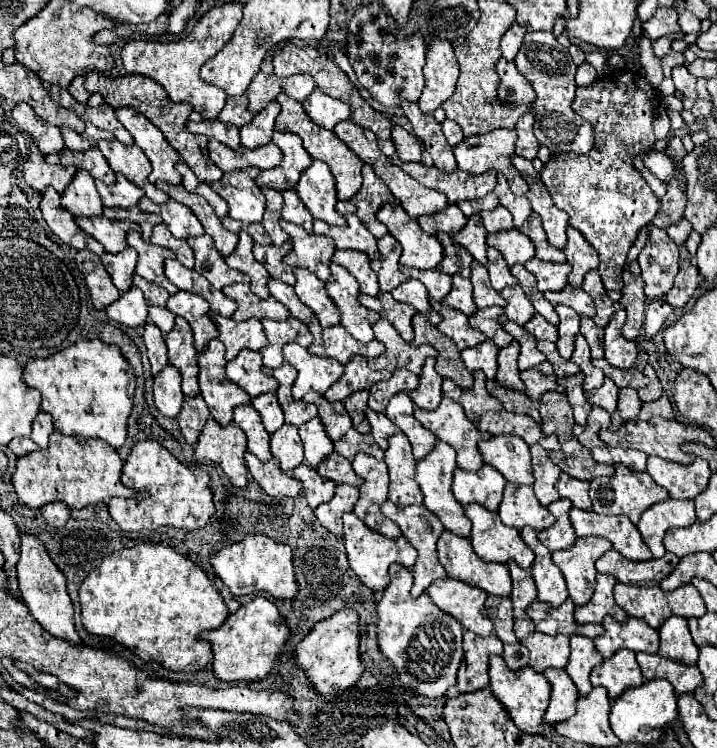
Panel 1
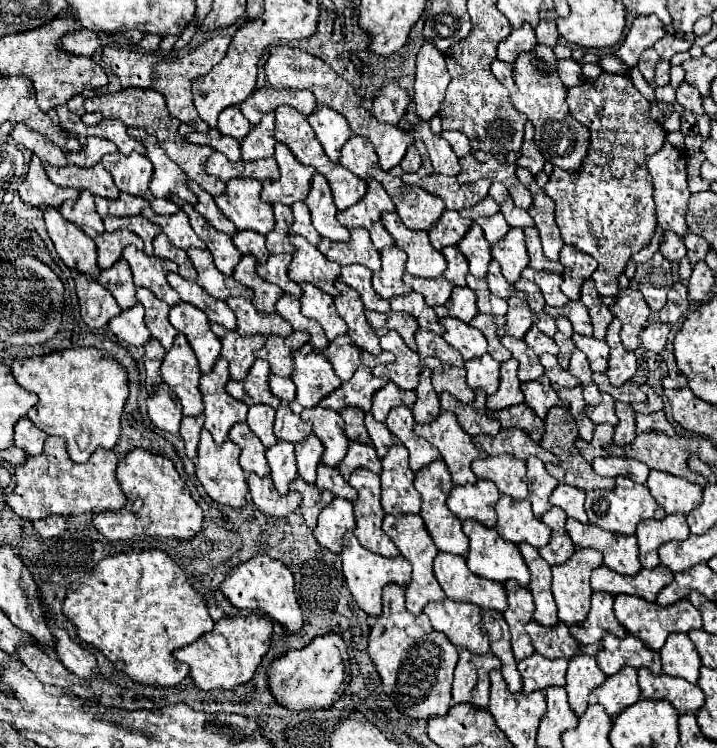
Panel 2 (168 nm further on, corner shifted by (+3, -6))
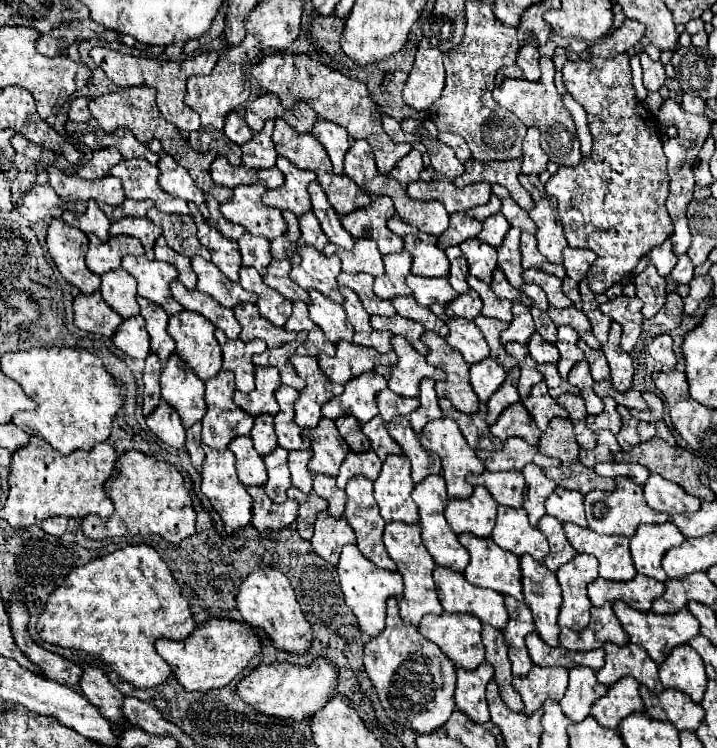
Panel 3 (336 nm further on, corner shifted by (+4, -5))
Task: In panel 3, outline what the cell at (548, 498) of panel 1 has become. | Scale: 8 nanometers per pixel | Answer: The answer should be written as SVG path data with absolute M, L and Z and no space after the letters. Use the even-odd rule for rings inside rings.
M528 465L522 469L526 477L526 493L524 493L524 509L528 511L528 521L536 527L538 519L546 513L544 501L556 489L556 483L544 475L544 471L536 465Z

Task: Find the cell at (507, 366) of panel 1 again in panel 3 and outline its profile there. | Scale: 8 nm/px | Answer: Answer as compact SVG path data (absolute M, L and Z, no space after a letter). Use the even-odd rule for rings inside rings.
M506 377L506 381L500 385L500 389L488 401L488 417L486 417L488 423L492 425L498 419L498 415L516 401L520 401L520 393L518 393L516 385L510 381L510 377Z

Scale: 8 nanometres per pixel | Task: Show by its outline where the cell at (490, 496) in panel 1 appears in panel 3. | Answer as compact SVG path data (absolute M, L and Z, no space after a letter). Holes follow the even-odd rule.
M476 487L468 499L450 499L446 505L446 519L454 533L472 533L476 537L490 537L496 521L498 503L488 495L486 487Z

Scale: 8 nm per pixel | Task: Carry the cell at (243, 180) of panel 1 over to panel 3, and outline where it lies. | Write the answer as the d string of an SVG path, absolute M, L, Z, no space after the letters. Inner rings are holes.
M240 185L234 189L234 197L220 205L222 215L242 225L252 235L262 235L266 239L276 239L286 231L286 221L282 213L274 207L262 203L262 193L266 187L256 185Z

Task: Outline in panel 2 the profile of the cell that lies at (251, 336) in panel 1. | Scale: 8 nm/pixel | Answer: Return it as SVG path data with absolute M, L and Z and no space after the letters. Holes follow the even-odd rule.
M223 330L219 340L223 344L221 356L229 362L231 380L243 380L255 360L253 352L263 348L267 338L265 336L241 336L233 330Z

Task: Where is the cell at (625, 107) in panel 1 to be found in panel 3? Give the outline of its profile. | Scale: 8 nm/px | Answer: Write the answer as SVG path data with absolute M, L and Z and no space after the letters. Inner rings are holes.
M628 53L610 59L592 57L586 61L568 61L562 69L562 77L566 91L588 113L594 145L590 155L584 157L576 167L560 167L548 179L546 191L558 199L558 215L564 225L568 245L590 249L598 255L586 279L594 293L606 293L608 287L620 283L636 267L642 255L648 255L652 247L664 243L672 235L672 221L664 205L668 197L668 175L666 159L662 153L662 137L656 117L636 97L636 91L632 87Z

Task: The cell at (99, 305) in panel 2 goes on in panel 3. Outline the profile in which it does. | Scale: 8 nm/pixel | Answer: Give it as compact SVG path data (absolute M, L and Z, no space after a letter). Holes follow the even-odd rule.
M94 291L92 295L84 295L84 293L76 295L74 325L78 329L112 337L120 323L122 323L122 317L116 315L116 311L108 307L108 303L104 303L100 291Z

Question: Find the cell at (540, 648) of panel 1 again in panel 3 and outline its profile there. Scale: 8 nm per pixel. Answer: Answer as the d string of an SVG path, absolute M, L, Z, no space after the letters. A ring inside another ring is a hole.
M532 667L528 675L514 677L514 689L524 701L526 713L534 713L544 705L546 699L562 699L568 687L568 669L566 667Z

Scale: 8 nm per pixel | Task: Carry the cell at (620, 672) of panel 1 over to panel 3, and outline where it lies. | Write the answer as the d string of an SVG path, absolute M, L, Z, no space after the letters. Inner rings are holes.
M618 679L608 687L608 693L592 705L596 721L608 729L616 729L620 719L628 717L632 711L644 711L638 687L640 683L636 683L636 679Z

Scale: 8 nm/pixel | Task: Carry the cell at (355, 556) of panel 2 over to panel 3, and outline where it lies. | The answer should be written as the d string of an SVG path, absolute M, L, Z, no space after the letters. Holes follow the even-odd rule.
M344 545L338 561L338 575L340 575L340 587L346 599L346 605L354 611L358 625L362 633L368 633L370 637L378 635L386 627L386 599L388 597L400 597L402 595L402 575L398 571L384 571L376 567L370 559L360 555L356 545Z

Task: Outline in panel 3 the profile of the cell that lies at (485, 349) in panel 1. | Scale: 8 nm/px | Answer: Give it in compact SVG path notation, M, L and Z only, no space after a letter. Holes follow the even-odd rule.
M486 357L484 361L474 363L470 367L470 383L480 401L488 401L492 393L504 383L504 379L506 379L506 369L498 365L492 357Z

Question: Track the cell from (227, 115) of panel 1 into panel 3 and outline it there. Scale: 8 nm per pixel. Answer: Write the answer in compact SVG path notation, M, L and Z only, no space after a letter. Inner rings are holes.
M232 111L228 117L226 117L226 123L224 123L224 133L230 141L242 145L246 141L252 139L252 131L250 127L246 125L246 121L242 119L242 115L238 111Z

